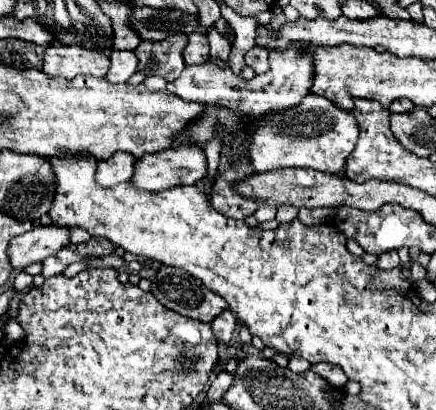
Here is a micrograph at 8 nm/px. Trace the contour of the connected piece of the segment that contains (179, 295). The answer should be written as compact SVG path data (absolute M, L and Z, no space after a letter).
M162 266L154 274L150 292L162 306L200 322L210 322L228 308L222 296L208 290L188 272L172 266Z

